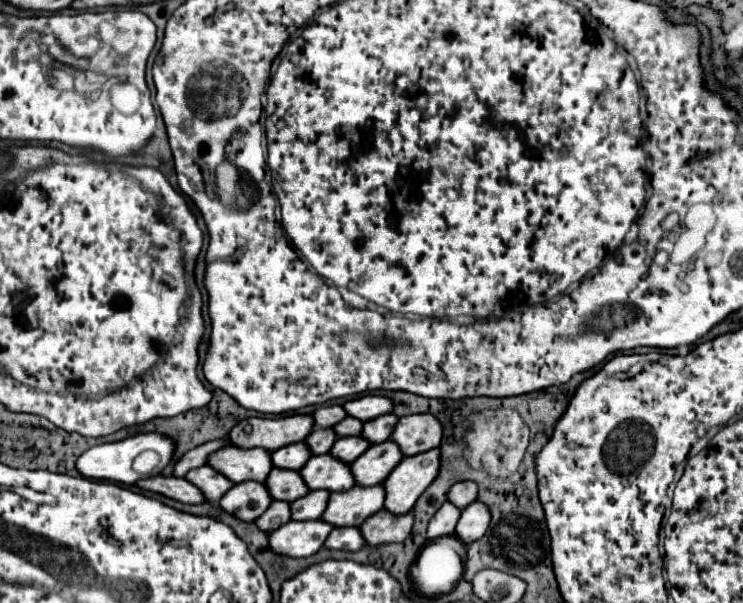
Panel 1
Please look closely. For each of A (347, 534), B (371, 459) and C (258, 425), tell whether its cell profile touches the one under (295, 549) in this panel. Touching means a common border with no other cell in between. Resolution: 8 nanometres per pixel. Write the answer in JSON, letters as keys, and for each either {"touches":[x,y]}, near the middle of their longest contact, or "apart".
{"A":{"touches":[327,536]},"B":"apart","C":"apart"}

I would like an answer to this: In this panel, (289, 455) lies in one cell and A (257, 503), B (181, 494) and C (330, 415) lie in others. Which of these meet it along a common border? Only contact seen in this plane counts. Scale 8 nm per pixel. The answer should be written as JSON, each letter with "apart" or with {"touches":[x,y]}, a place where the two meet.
{"A":"apart","B":"apart","C":"apart"}

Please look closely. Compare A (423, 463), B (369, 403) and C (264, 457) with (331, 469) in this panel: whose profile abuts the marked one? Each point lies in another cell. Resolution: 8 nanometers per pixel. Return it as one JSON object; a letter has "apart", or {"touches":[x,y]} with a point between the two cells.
{"A":"apart","B":"apart","C":"apart"}

